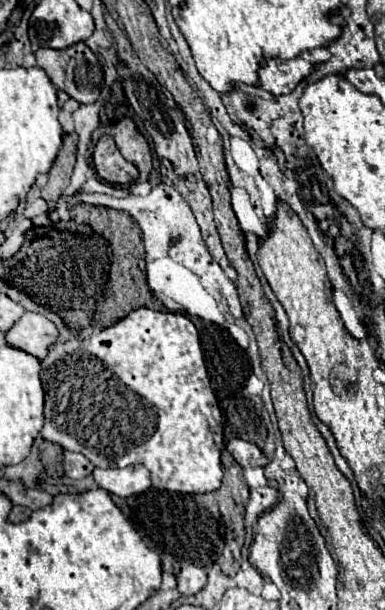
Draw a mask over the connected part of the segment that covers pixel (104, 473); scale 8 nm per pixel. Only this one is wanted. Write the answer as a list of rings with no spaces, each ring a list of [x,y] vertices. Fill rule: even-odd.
[[[141,464],[127,468],[95,468],[93,478],[103,490],[123,498],[141,494],[147,488],[151,488],[149,470]]]

